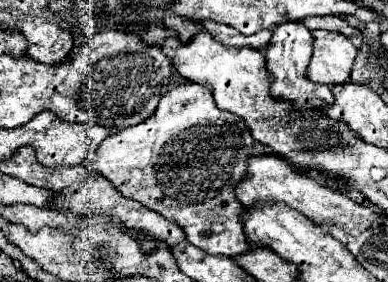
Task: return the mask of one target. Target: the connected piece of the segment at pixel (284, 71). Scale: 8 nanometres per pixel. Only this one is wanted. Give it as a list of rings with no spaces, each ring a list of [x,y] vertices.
[[[286,23],[278,25],[272,35],[272,45],[266,51],[266,69],[272,77],[270,95],[282,101],[290,101],[294,109],[320,109],[322,105],[332,105],[334,95],[326,84],[312,83],[306,79],[306,65],[312,57],[312,45],[310,45],[310,31],[300,23]]]

